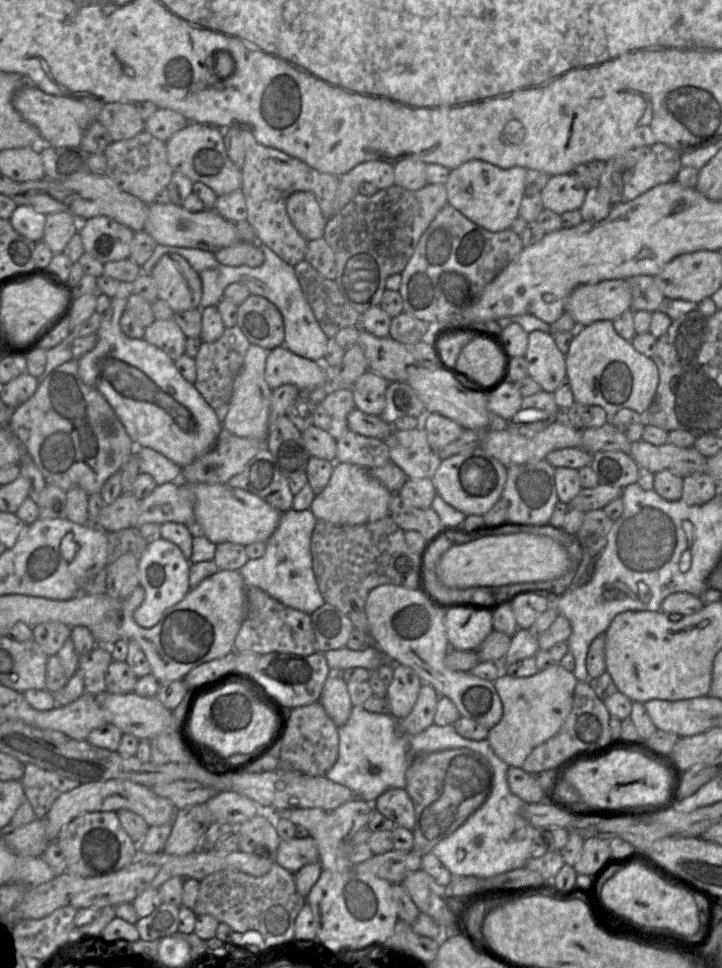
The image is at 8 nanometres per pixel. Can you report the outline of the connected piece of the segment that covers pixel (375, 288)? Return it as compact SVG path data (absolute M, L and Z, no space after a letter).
M394 184L389 188L378 190L372 196L357 194L339 213L327 219L323 238L334 252L337 265L335 282L347 302L357 312L363 314L369 308L381 303L387 278L403 272L421 236L447 203L447 190L443 184L427 184L417 191Z

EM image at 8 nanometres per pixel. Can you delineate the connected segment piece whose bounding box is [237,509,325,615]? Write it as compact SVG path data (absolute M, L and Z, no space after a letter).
M310 509L288 510L281 514L279 524L266 542L264 555L248 561L237 571L245 586L262 589L283 605L310 615L325 604L312 568L311 536L317 519Z

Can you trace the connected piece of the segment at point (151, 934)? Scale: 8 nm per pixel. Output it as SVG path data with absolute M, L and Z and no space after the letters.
M162 903L150 915L139 918L135 923L140 939L151 941L178 931L179 908Z

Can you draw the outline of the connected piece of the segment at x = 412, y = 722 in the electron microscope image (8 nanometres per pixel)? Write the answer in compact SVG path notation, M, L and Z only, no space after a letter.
M422 683L417 701L410 714L398 720L398 729L403 734L416 735L433 724L439 695L427 683Z

